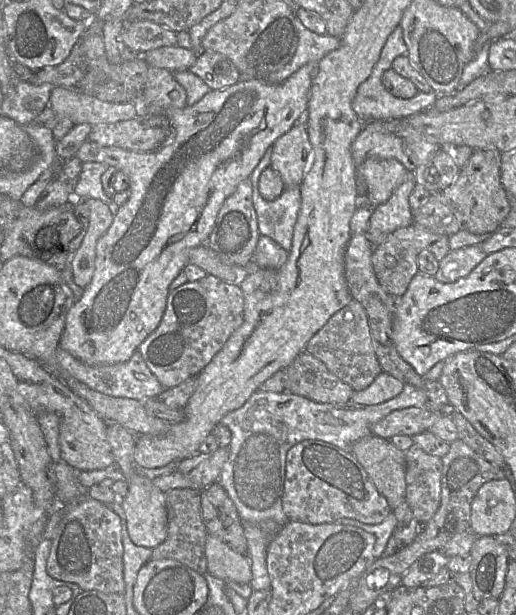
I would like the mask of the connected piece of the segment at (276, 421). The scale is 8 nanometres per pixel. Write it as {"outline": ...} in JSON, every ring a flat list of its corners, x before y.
{"outline":[[404,384,403,390,396,397,377,405,363,405,351,401,344,404,318,403,289,392,257,390,240,408,221,418,220,423,230,430,231,442,228,447,229,457,218,481,234,502,244,523,247,556,252,571,249,585,252,590,271,587,266,565,267,548,271,540,260,529,259,524,265,520,273,520,284,526,289,521,282,506,288,450,304,440,319,440,342,450,350,450,356,441,372,435,371,426,391,412,427,406,426,388,417,388,410,384]]}

